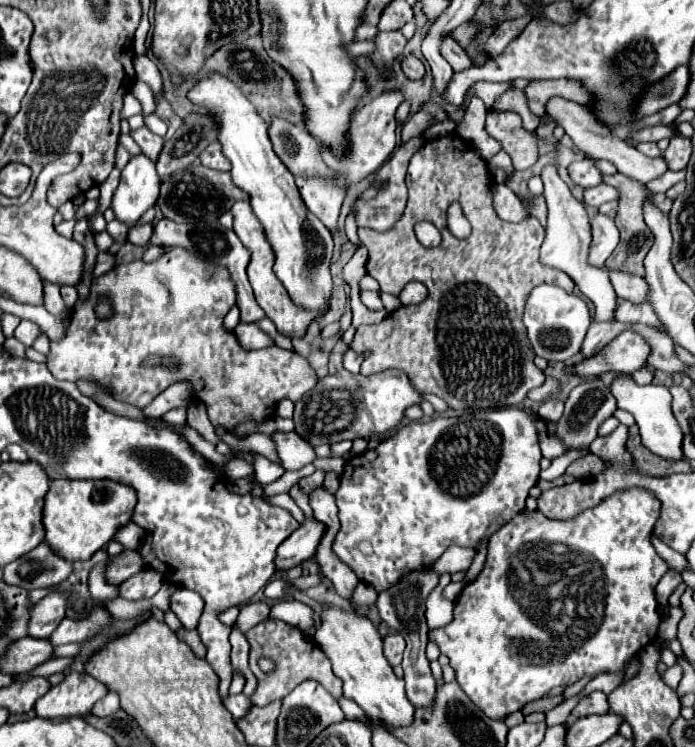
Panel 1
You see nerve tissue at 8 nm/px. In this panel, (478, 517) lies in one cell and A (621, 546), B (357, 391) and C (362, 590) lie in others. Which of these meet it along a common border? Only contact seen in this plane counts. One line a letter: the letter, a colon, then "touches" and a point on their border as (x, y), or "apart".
A: touches (506, 523)
B: touches (392, 432)
C: touches (370, 586)

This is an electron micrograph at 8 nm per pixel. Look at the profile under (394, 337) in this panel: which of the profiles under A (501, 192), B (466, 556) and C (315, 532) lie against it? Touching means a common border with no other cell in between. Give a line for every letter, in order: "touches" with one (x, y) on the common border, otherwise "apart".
A: touches (498, 215)
B: apart
C: apart

